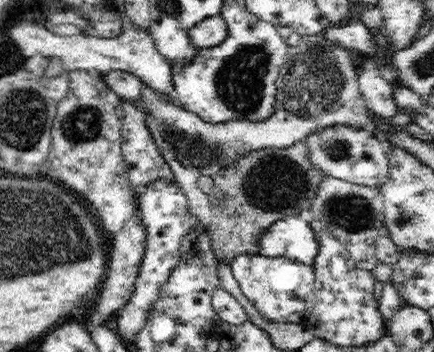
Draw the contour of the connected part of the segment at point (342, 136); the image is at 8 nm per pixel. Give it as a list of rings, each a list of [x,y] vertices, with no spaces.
[[[329,125],[307,135],[305,143],[308,161],[325,173],[326,177],[370,187],[379,187],[390,177],[388,145],[369,130],[351,125]]]

